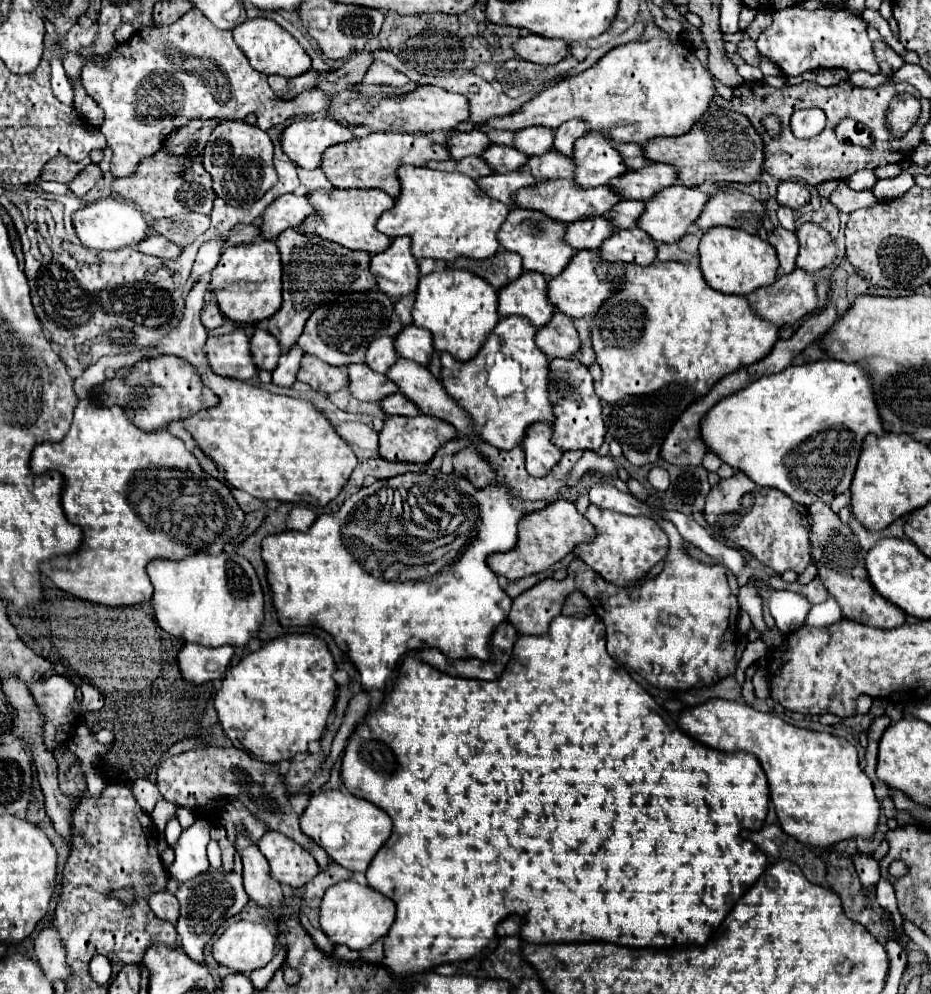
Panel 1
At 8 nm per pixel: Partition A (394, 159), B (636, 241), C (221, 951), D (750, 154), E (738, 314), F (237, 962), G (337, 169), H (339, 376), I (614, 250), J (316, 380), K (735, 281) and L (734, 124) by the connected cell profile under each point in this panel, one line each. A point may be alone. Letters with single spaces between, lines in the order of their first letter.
A G
B I
C F
D L
E
H J
K

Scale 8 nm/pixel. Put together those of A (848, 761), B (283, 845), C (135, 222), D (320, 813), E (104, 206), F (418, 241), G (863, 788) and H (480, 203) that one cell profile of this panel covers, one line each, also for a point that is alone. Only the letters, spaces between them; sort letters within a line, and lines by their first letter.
A G
B
C E
D
F H

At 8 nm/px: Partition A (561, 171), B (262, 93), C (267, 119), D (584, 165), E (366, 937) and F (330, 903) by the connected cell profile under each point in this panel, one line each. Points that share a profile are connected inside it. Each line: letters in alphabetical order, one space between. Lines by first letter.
A
B C
D
E F

